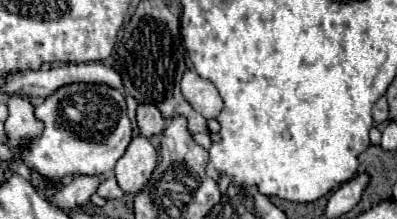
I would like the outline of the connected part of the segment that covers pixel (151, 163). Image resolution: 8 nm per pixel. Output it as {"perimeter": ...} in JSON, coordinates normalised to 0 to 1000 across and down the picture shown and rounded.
{"perimeter":[[[353,616],[327,644],[317,699],[292,744],[292,817],[312,881],[343,890],[373,826],[393,763],[393,680],[378,662],[378,644]]]}

